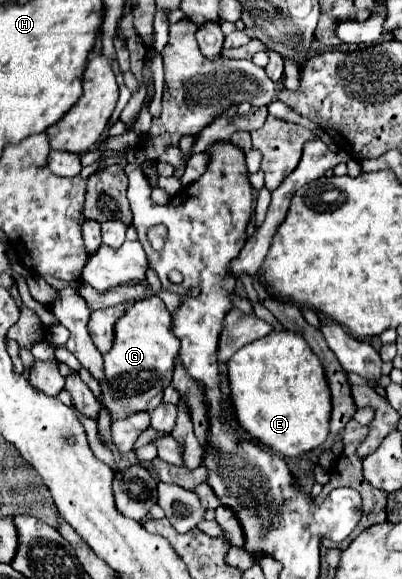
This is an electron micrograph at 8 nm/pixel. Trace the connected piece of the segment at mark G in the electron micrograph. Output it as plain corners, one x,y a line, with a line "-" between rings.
149,296
149,298
137,300
135,304
131,304
131,308
115,324
115,340
113,340
111,350
107,354
103,354
105,380
99,382
101,384
99,404
101,404
101,408
105,408
109,412
111,422
123,420
137,412
155,410
155,406
163,400
165,384
167,386
171,384
177,352
179,352
179,340
175,338
175,334
171,334
171,314
163,306
163,300
157,296

